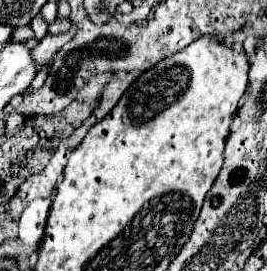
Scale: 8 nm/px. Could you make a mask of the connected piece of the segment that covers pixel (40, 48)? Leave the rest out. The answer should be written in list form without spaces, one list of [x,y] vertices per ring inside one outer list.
[[[71,27],[67,33],[61,33],[61,35],[45,35],[45,37],[39,41],[39,45],[31,51],[31,53],[33,53],[33,59],[35,59],[35,63],[37,63],[37,69],[41,69],[41,67],[45,67],[47,63],[51,63],[53,57],[55,57],[55,53],[57,53],[65,43],[69,43],[71,37],[75,37],[75,33],[77,33],[77,29]]]

